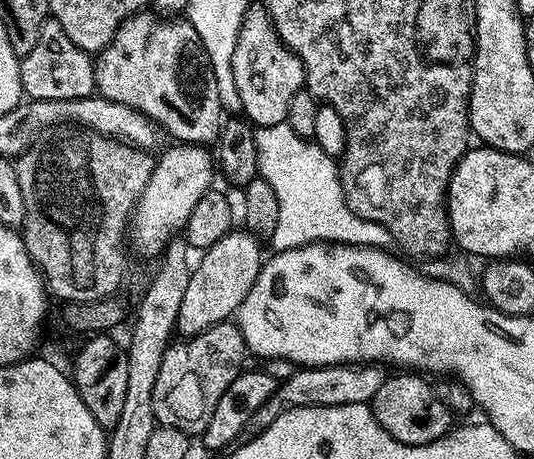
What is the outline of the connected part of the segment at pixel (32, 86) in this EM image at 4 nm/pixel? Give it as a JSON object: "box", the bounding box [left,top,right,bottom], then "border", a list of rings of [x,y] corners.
{"box":[20,16,97,102],"border":[[[51,16],[42,24],[38,44],[34,44],[34,48],[30,48],[30,52],[20,58],[20,79],[25,95],[34,102],[78,100],[91,98],[97,93],[93,55],[78,48],[78,44],[74,44],[74,40],[62,32],[62,24],[58,24],[58,20]]]}

